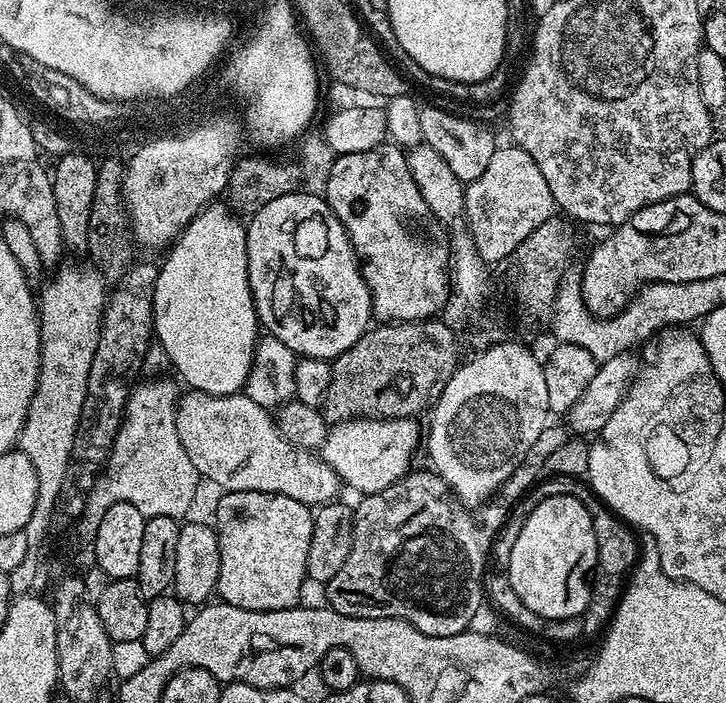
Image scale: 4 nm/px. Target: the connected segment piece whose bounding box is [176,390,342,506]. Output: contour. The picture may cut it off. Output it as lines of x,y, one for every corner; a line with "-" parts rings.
188,390
179,397
179,404
176,407
177,410
177,428
178,438
181,439
182,446
185,447
186,454
190,456
190,461
197,467
201,477
205,481
213,480
214,483
220,487
220,490
224,492
273,492
274,494
282,494
283,496
289,496
294,498
298,502
307,504
309,506
319,506
322,504
333,503
337,499
336,496
342,489
342,481
340,475
333,470
333,468
324,461
319,455
313,454
311,451
298,450
287,437
280,432
280,427
277,421
274,419
273,413
267,408
258,406
258,402
254,402
243,394
237,394
234,396
215,396
214,394
206,394
205,392
198,392
195,390

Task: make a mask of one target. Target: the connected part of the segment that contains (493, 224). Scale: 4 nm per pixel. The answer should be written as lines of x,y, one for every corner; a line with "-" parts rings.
515,146
497,147
490,166
482,173
482,178
471,181
464,190
464,212
468,230
474,238
474,246
485,264
495,266
499,260
507,261
512,253
542,226
542,222
554,215
556,203
550,194
538,162
526,154
526,150

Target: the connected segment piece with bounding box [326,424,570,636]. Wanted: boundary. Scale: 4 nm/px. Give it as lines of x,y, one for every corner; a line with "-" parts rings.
549,424
545,427
530,446
530,454
526,454
518,470
514,470
512,477
500,487
494,502
485,503
475,511
465,507
447,482
432,470
409,471
398,482
386,486
386,490
364,496
361,504
357,503
354,508
354,542
350,554
342,570
327,582
327,607
354,618
404,620
427,636
453,636
469,631
471,624
468,623
475,618
484,600
484,567
490,564
493,540
500,533
512,505
539,483
539,476
545,473
547,458
553,451
560,450
569,438
565,425

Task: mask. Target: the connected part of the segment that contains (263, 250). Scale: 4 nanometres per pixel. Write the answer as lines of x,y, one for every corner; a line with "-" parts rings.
297,190
266,202
266,206
251,213
248,230
248,277
252,297
256,303
256,315
267,335
286,342
291,352
299,357
335,360
358,338
362,338
374,320
372,292
364,280
362,261
344,224
334,214
323,195

